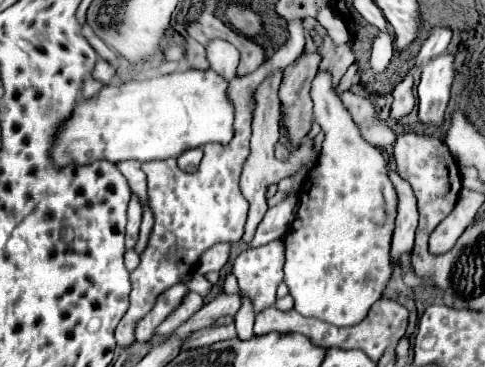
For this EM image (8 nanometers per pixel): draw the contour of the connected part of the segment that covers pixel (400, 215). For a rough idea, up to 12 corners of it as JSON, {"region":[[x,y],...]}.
{"region":[[389,172],[399,206],[391,242],[391,262],[411,252],[417,202],[411,186]]}

